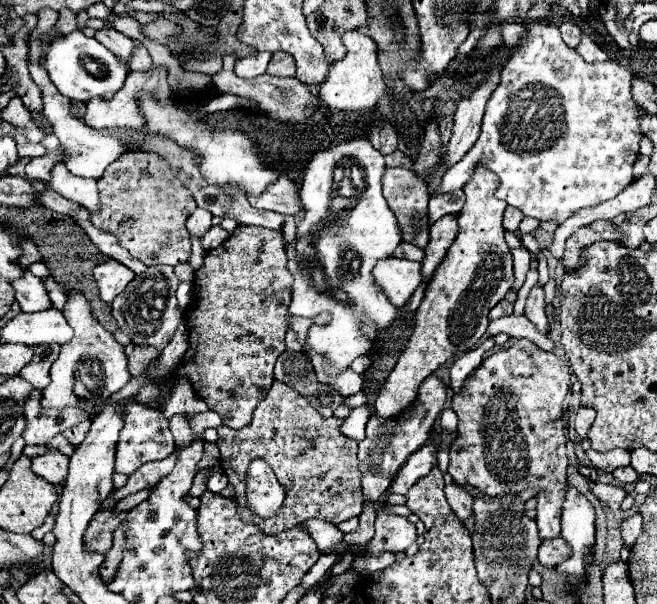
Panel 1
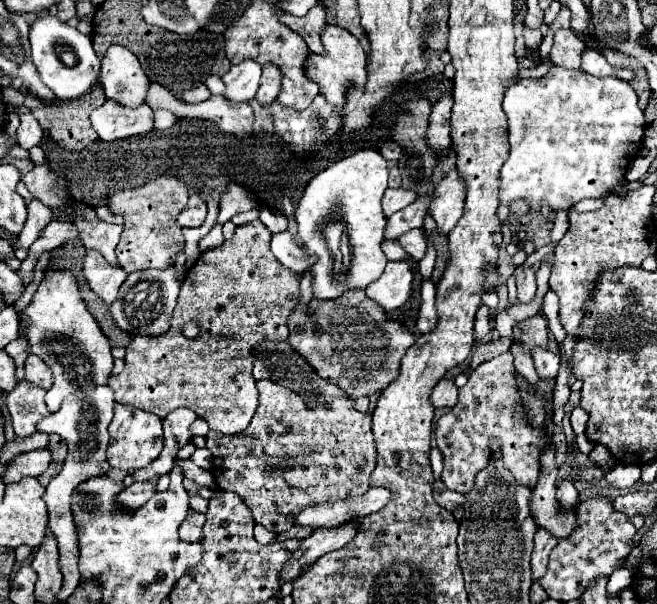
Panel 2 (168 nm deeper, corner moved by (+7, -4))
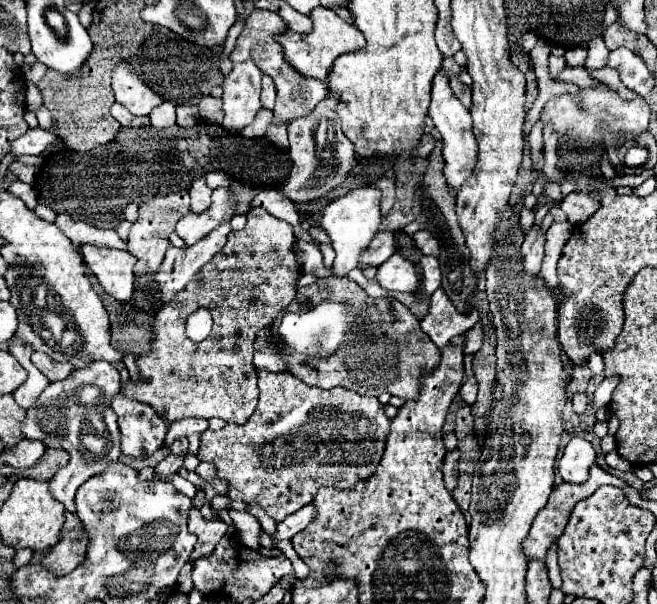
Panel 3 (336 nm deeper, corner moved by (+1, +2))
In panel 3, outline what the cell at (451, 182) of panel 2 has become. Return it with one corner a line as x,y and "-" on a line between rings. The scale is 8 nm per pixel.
438,70
438,74
434,76
434,82
432,82
430,118
434,120
436,130
442,134
442,142
444,142
442,154
444,154
444,160
446,160
446,168
444,168
446,182
454,192
458,192
460,186
470,178
470,174
474,170
476,156
478,156
478,144
476,144
476,138
472,134
472,116
460,104
460,100
454,96
454,92
448,84
448,74
444,70

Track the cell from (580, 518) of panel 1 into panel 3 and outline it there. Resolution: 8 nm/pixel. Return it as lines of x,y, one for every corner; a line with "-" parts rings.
574,436
564,448
564,454
558,462
558,472
566,482
586,482
588,468
594,460
594,446
588,440

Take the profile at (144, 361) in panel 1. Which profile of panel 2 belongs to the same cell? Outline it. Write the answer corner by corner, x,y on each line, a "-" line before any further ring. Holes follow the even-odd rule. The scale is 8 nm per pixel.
260,220
236,226
236,232
230,240
218,248
202,252
196,264
186,272
178,304
172,312
170,330
156,338
132,338
126,348
124,370
116,376
110,376
108,382
116,394
116,402
152,412
158,418
166,418
174,408
184,406
204,418
212,430
222,434
240,434
250,424
258,408
258,390
252,376
252,350
264,342
288,340
290,332
286,322
296,306
298,294
298,274
284,268
270,252
270,230
-
186,322
196,322
200,328
200,334
194,340
182,332

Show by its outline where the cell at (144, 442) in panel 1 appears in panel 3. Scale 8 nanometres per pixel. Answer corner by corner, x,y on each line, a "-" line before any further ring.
116,394
110,406
118,416
124,454
146,456
162,446
168,428
150,406
126,398
124,394

